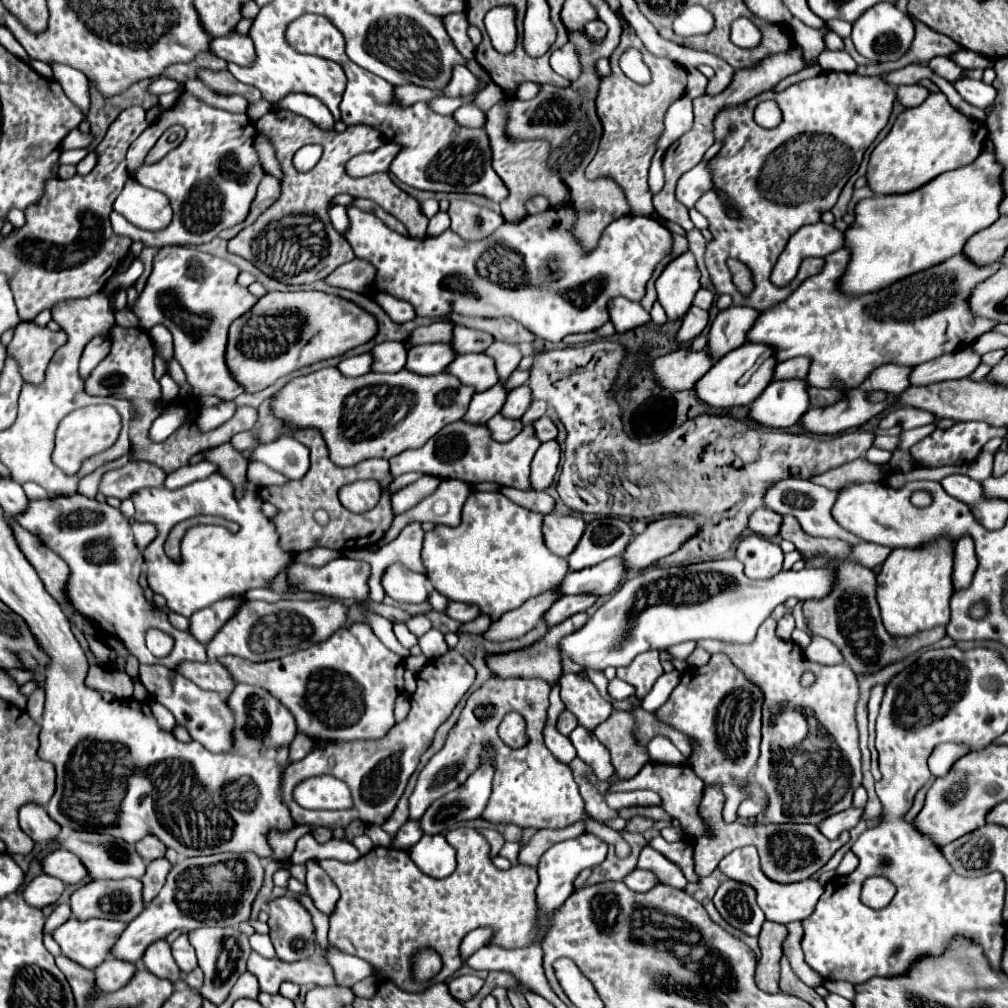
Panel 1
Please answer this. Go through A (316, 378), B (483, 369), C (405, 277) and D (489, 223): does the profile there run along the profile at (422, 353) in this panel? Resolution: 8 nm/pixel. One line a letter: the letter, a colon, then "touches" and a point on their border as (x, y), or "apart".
A: touches (424, 374)
B: touches (451, 362)
C: apart
D: apart

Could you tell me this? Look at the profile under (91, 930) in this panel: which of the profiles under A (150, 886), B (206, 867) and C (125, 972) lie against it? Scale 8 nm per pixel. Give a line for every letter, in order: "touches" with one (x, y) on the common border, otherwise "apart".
A: apart
B: touches (117, 940)
C: touches (102, 962)

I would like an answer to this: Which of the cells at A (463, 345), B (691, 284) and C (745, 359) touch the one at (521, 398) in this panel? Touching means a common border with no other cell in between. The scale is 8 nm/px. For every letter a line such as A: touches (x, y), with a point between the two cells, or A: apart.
A: apart
B: apart
C: apart

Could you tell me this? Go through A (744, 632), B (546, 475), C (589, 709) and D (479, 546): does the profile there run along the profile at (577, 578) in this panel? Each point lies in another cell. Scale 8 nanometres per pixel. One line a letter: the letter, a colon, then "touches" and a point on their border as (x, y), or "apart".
A: touches (618, 586)
B: apart
C: apart
D: touches (564, 578)

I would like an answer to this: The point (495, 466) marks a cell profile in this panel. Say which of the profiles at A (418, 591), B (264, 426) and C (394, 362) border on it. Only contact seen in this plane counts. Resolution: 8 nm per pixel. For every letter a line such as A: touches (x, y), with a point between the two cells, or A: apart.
A: apart
B: touches (389, 469)
C: apart

